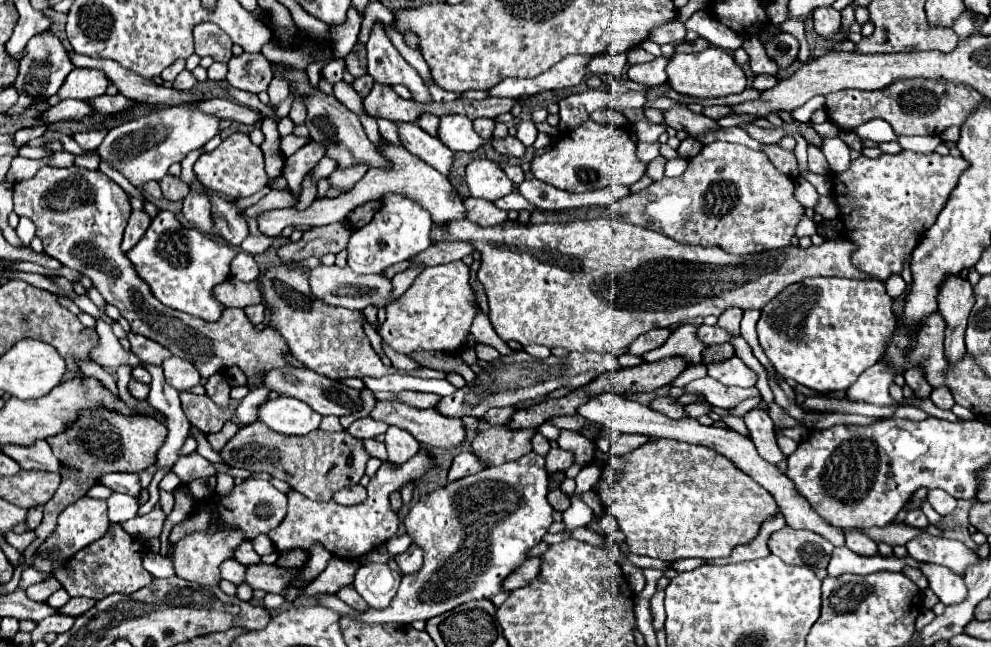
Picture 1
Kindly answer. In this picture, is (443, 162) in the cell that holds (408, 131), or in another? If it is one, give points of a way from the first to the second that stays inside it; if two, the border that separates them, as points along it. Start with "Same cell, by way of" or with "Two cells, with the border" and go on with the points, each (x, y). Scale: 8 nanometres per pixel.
Same cell, by way of (434, 159)

